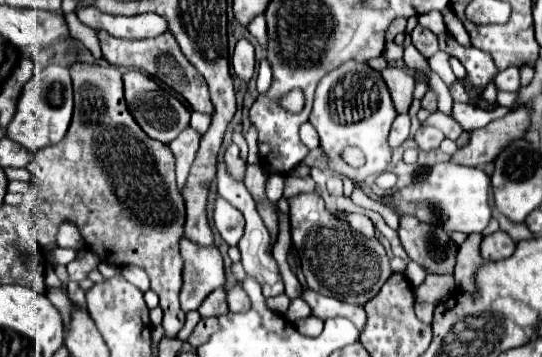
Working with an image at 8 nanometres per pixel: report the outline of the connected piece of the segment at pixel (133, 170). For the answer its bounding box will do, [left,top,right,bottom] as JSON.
[27,65,185,339]

